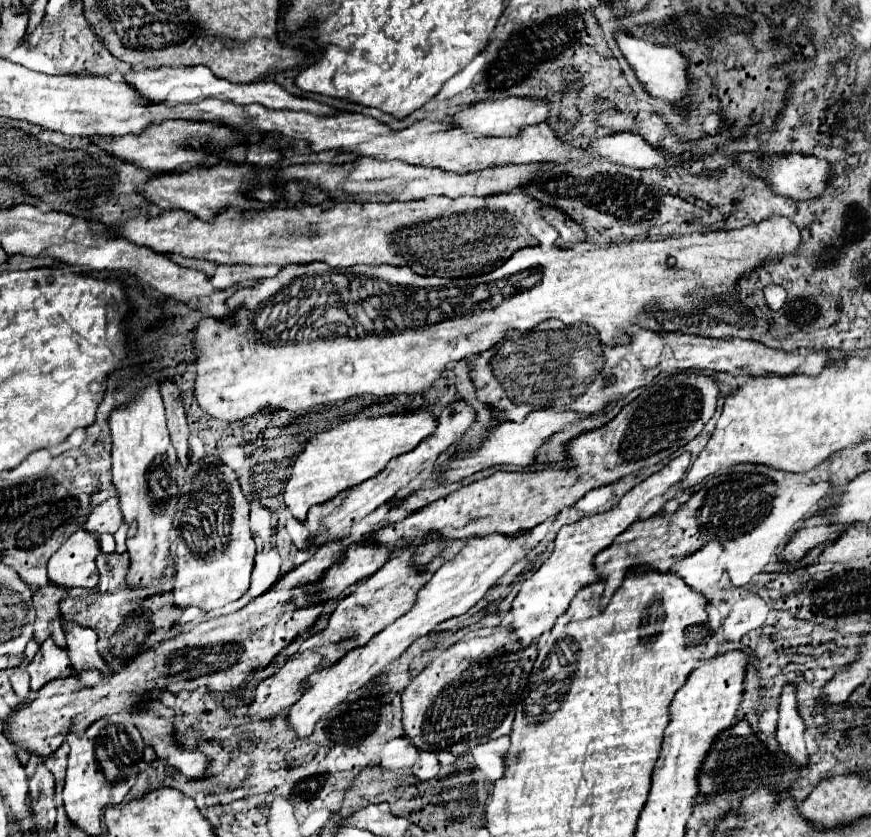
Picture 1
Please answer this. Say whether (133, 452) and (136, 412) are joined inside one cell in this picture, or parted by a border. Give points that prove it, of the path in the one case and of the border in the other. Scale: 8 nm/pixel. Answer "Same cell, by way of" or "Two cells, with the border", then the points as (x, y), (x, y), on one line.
Same cell, by way of (137, 433)

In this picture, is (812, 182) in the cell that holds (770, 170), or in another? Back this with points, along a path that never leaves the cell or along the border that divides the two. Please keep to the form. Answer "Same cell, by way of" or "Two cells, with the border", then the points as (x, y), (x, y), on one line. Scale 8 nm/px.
Same cell, by way of (791, 178)

